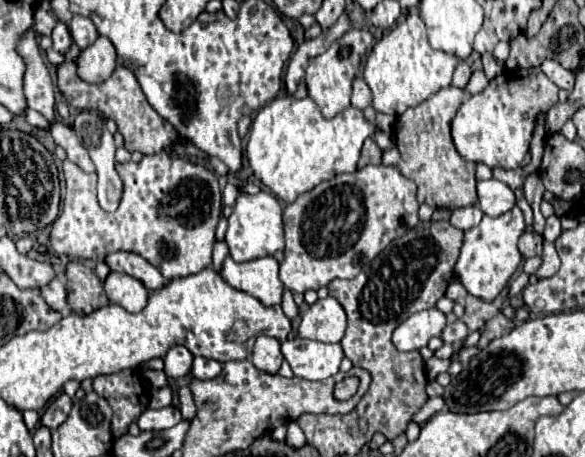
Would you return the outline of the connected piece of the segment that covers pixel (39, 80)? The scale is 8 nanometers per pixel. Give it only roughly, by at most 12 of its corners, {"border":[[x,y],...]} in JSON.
{"border":[[30,28],[18,52],[26,62],[28,106],[56,120],[54,86]]}

